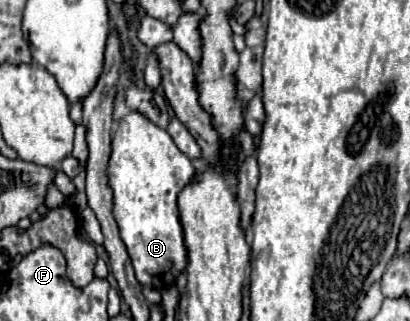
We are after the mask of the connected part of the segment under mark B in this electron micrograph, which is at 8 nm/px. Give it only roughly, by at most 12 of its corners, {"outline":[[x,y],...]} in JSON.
{"outline":[[139,112],[111,142],[113,216],[141,286],[187,266],[177,194],[195,180]]}

